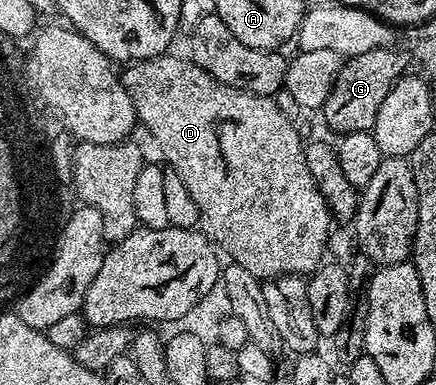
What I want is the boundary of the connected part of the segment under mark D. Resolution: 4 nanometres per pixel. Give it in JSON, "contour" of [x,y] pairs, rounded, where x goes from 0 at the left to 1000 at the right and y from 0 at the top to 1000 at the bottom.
{"contour":[[[394,143],[310,158],[273,190],[273,203],[307,265],[314,314],[339,330],[351,369],[367,382],[374,423],[427,473],[436,514],[454,525],[459,582],[477,621],[530,683],[573,701],[599,732],[654,712],[722,706],[766,564],[725,491],[711,431],[702,431],[700,366],[688,364],[686,338],[626,252],[518,223],[518,213],[482,203],[440,153]]]}

